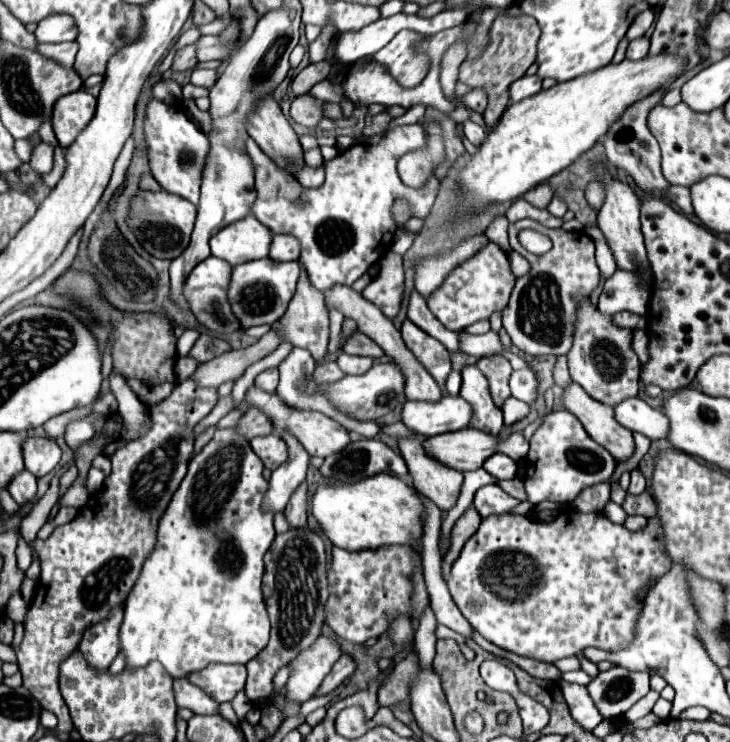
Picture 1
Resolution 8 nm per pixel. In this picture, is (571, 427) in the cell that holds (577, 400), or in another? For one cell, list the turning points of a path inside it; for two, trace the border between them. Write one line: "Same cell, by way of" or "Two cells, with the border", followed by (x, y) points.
Two cells, with the border (564, 408), (579, 419), (587, 434), (597, 444), (600, 444), (611, 453), (611, 456), (615, 457), (617, 464)

